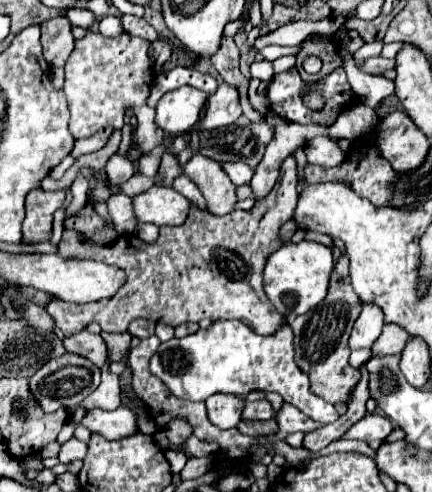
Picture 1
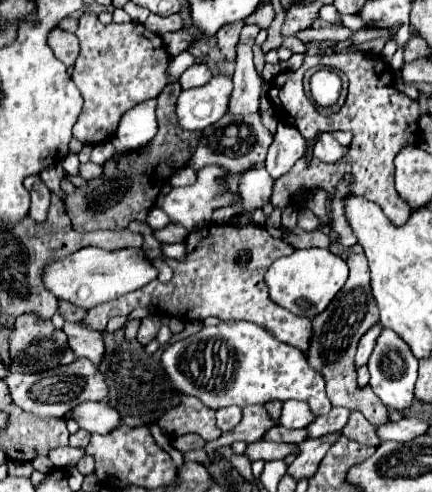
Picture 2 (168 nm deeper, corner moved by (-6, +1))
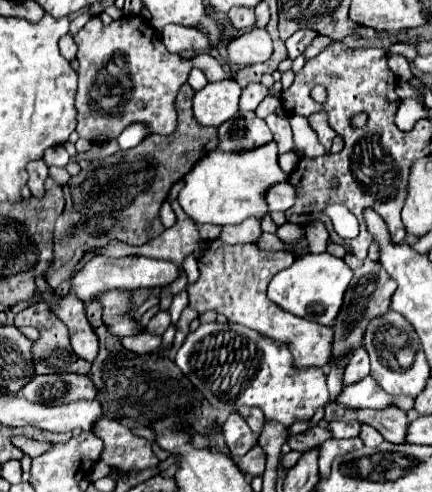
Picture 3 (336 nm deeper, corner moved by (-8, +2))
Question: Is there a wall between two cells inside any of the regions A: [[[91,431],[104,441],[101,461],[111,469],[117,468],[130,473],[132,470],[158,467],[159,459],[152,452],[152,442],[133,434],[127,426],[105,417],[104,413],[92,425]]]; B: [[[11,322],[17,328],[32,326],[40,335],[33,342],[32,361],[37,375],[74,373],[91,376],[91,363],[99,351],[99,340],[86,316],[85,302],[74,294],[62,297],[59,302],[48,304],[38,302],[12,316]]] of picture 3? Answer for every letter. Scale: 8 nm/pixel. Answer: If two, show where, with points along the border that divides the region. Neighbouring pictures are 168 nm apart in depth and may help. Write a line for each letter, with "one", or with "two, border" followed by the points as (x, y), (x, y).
A: one
B: two, border (48, 304), (47, 307), (67, 328), (70, 347), (80, 357), (91, 362)

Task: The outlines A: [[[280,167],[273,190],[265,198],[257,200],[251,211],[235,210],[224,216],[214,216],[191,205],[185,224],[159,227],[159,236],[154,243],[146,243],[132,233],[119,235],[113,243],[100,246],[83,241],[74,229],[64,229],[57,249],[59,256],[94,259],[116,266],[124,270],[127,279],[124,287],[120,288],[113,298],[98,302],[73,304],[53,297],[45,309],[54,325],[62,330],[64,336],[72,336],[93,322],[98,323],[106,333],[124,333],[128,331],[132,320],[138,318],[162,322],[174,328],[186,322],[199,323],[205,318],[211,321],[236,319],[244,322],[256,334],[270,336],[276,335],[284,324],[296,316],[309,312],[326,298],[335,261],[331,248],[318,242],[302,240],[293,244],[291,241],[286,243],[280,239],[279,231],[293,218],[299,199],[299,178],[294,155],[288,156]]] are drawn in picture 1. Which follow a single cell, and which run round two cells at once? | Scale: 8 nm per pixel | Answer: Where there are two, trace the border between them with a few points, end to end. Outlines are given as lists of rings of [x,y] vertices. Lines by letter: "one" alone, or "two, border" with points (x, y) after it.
A: two, border (285, 242), (265, 261), (262, 273), (262, 286), (269, 302), (288, 321)

